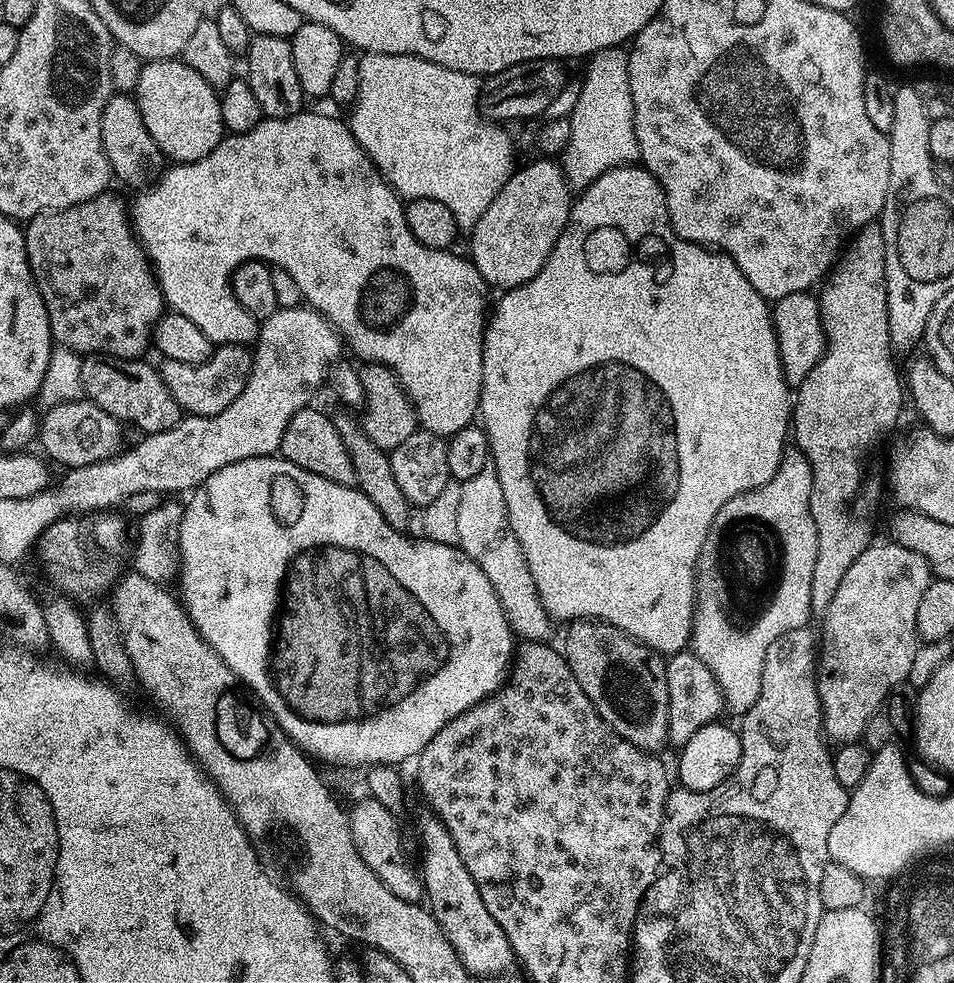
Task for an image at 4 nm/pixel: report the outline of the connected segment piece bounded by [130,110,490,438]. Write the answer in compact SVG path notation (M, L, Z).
M301 110L298 114L287 116L286 118L274 118L269 120L267 118L261 119L258 126L254 126L254 130L246 130L245 132L233 132L225 135L218 146L214 146L214 150L210 150L210 154L206 154L206 158L198 158L189 164L173 163L171 166L165 167L159 176L156 177L151 186L145 187L143 190L137 191L136 197L130 200L130 219L132 221L132 230L136 233L136 238L139 240L141 246L144 248L144 253L148 255L148 259L156 273L156 280L160 283L160 293L164 295L164 303L169 309L178 314L182 314L186 318L190 318L190 322L194 322L194 326L198 326L198 330L202 330L202 334L206 334L206 338L215 341L217 345L221 344L243 344L245 346L251 345L256 339L258 331L258 321L252 317L240 304L233 303L228 312L218 312L215 316L204 316L204 288L213 288L216 292L227 293L230 288L230 281L232 274L241 263L247 260L263 261L273 269L279 270L284 268L283 275L289 280L293 280L298 286L301 297L306 301L307 307L313 308L316 312L326 317L326 319L335 326L337 332L340 333L343 343L352 347L351 355L357 361L367 362L369 364L385 364L388 369L396 375L397 380L400 381L400 387L404 389L404 395L408 397L411 407L414 409L414 415L418 421L419 427L425 432L433 432L435 436L443 436L445 438L453 436L458 430L462 430L465 426L473 423L477 419L480 410L480 391L482 390L482 354L484 353L484 330L486 327L486 313L490 308L490 300L488 304L489 289L486 287L484 280L478 274L478 270L473 266L471 259L460 256L455 256L455 251L447 248L431 248L430 246L422 246L422 242L418 242L418 238L414 238L414 234L408 228L406 222L406 214L404 213L405 201L392 188L392 185L385 180L383 174L376 169L376 163L366 154L366 150L354 138L351 127L347 123L344 124L340 120L335 120L332 116L323 116L320 112L308 112L309 110Z

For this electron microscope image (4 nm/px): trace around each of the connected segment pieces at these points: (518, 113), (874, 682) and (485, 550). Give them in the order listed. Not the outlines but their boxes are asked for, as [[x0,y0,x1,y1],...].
[[480,60,565,122],[816,542,934,746],[457,468,554,642]]

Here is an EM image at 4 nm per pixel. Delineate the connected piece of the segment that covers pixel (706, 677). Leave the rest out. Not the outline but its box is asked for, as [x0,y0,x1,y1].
[666,650,725,746]

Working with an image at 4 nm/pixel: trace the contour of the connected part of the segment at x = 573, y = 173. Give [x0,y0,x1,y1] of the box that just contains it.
[562,47,640,190]

